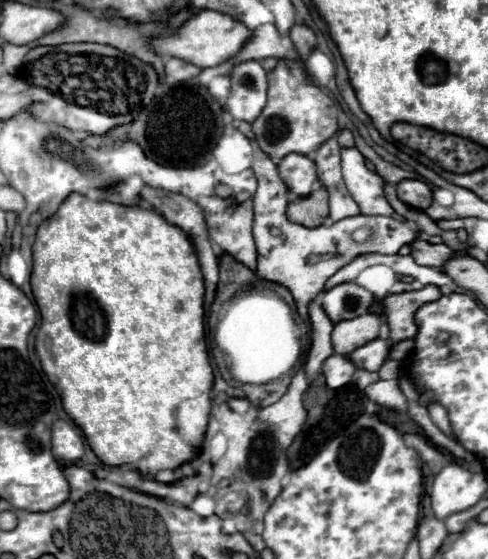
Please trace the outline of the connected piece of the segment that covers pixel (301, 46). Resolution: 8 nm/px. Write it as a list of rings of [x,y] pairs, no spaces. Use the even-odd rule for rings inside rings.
[[[302,23],[292,25],[290,39],[292,39],[292,43],[294,43],[300,59],[306,59],[310,55],[310,51],[316,47],[316,35],[314,35],[314,31],[310,27],[302,25]]]

